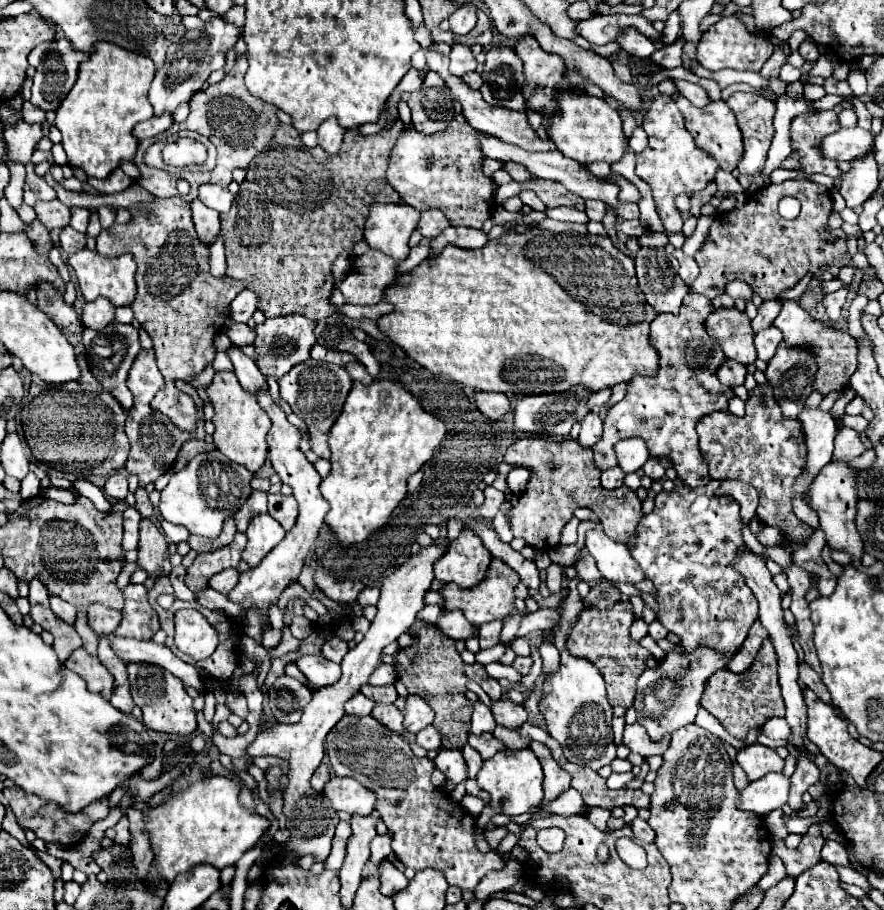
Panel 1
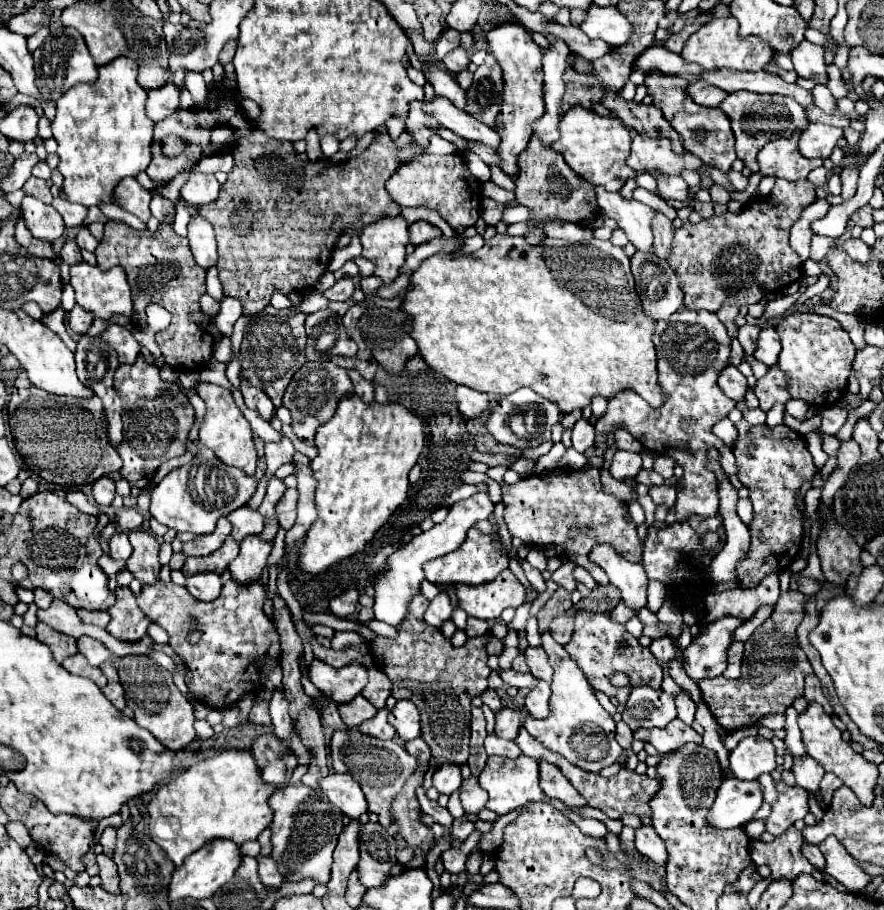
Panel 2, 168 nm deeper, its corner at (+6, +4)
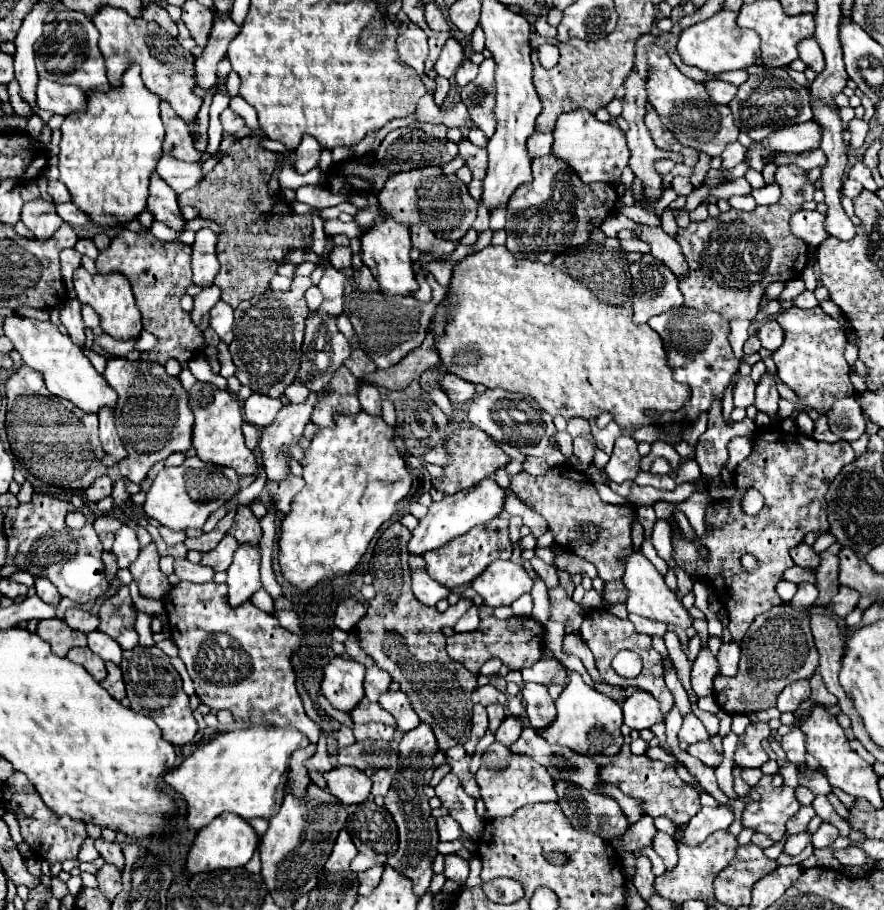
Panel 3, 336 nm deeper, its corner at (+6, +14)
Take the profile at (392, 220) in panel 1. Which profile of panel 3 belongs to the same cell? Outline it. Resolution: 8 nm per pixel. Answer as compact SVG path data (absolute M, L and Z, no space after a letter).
M380 218L376 226L360 238L362 252L364 252L364 264L372 270L374 278L380 284L380 292L388 296L412 296L418 290L416 272L412 268L410 260L410 230L406 226L400 226L398 222L392 222L390 218Z

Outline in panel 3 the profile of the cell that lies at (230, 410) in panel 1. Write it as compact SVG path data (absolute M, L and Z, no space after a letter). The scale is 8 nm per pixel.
M196 382L188 392L188 406L194 414L194 432L192 432L192 448L202 462L210 462L216 466L234 468L238 474L256 474L258 464L252 450L246 448L242 436L242 410L232 394L216 388L214 384Z

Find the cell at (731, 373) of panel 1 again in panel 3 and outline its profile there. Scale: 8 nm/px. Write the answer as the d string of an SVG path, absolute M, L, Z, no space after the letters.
M738 376L736 388L734 388L734 406L738 406L738 408L752 406L754 404L754 390L756 390L756 384L752 382L750 376L746 376L746 378Z

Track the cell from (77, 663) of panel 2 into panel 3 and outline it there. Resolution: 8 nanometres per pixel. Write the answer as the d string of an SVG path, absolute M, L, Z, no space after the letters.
M72 648L66 658L70 658L72 662L76 662L76 664L80 664L80 666L84 666L84 668L92 674L92 678L94 678L96 682L102 682L102 680L106 678L104 662L102 662L90 648Z

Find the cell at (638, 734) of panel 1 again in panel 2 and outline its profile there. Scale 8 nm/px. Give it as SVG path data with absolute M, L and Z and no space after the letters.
M676 718L666 728L648 728L648 730L638 728L638 730L634 730L634 740L648 742L660 754L668 754L668 752L680 748L680 744L702 742L702 736L696 734L692 726L686 726L682 720Z

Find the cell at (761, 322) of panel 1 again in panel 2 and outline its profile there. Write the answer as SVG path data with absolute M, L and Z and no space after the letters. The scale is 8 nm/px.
M746 324L738 330L738 340L744 348L744 352L752 354L754 352L754 344L756 344L756 336L760 332L760 326L754 326L754 324Z

